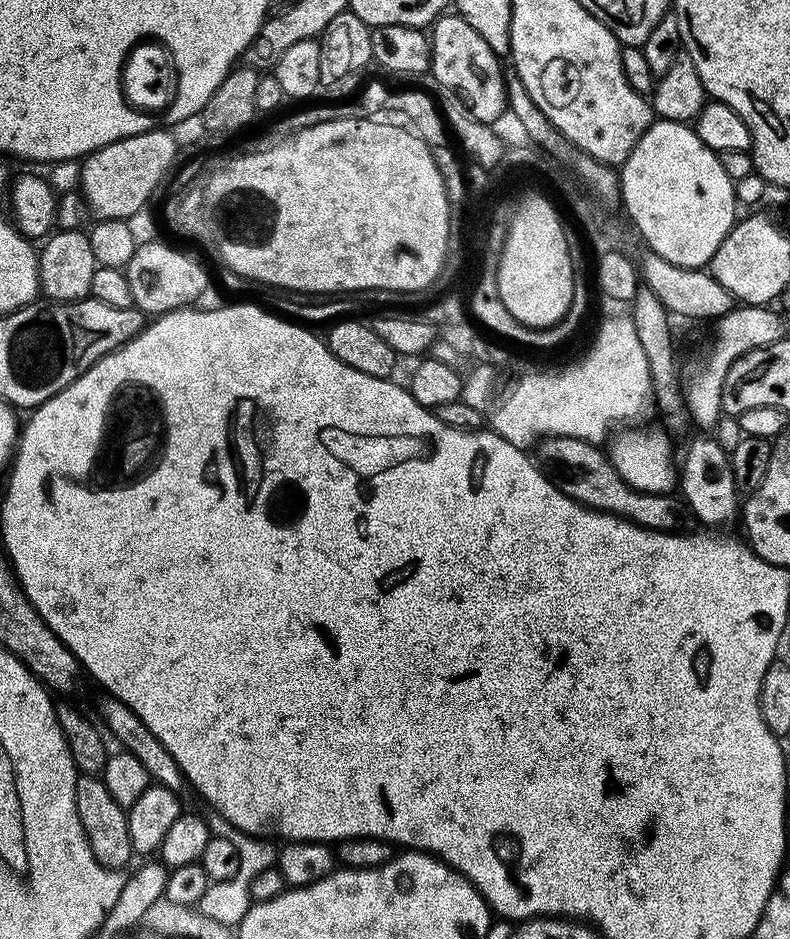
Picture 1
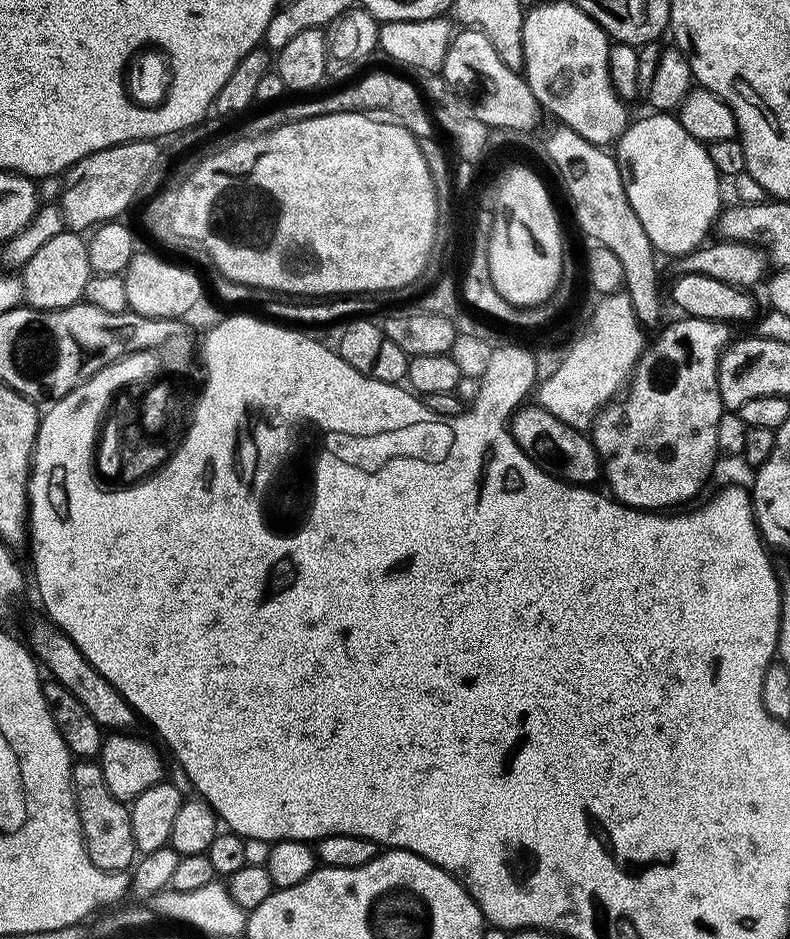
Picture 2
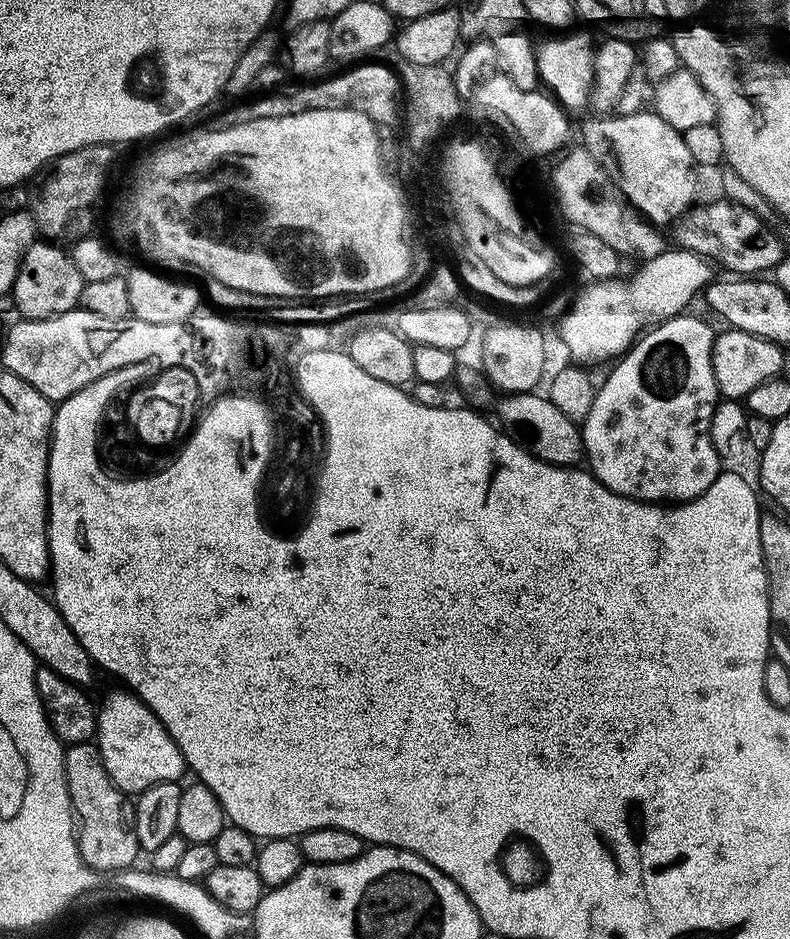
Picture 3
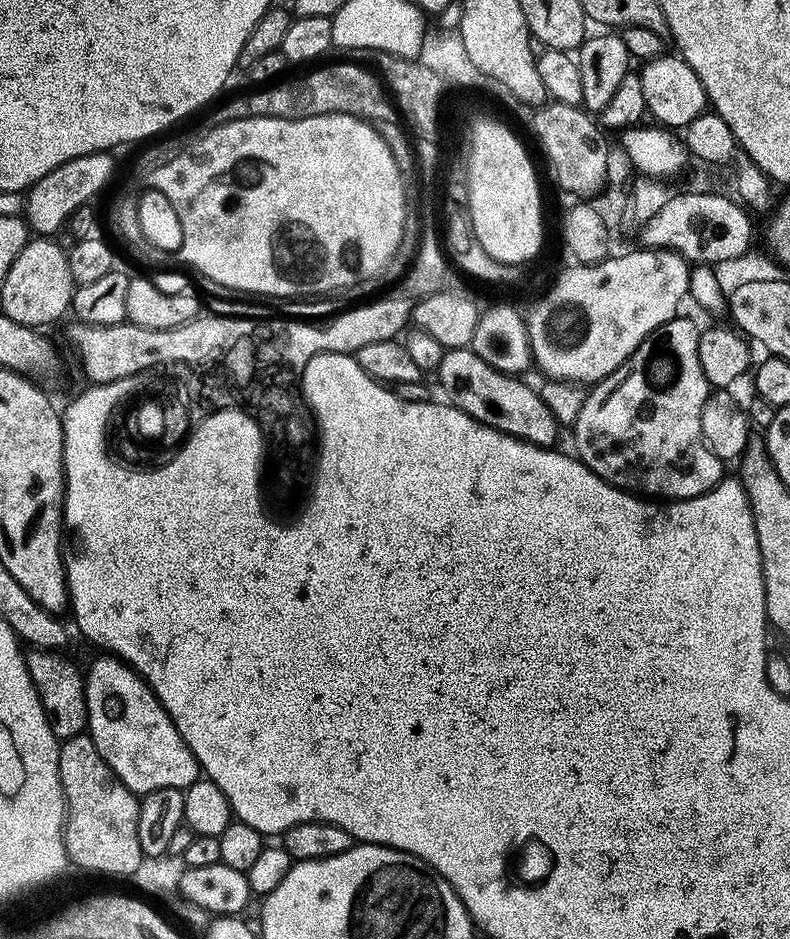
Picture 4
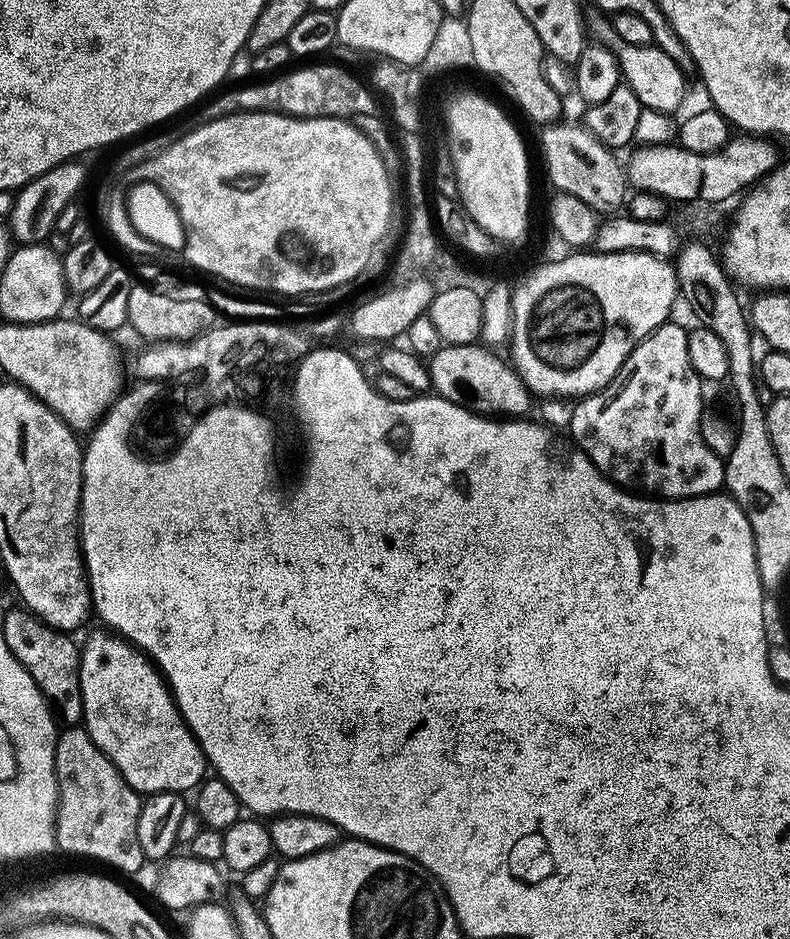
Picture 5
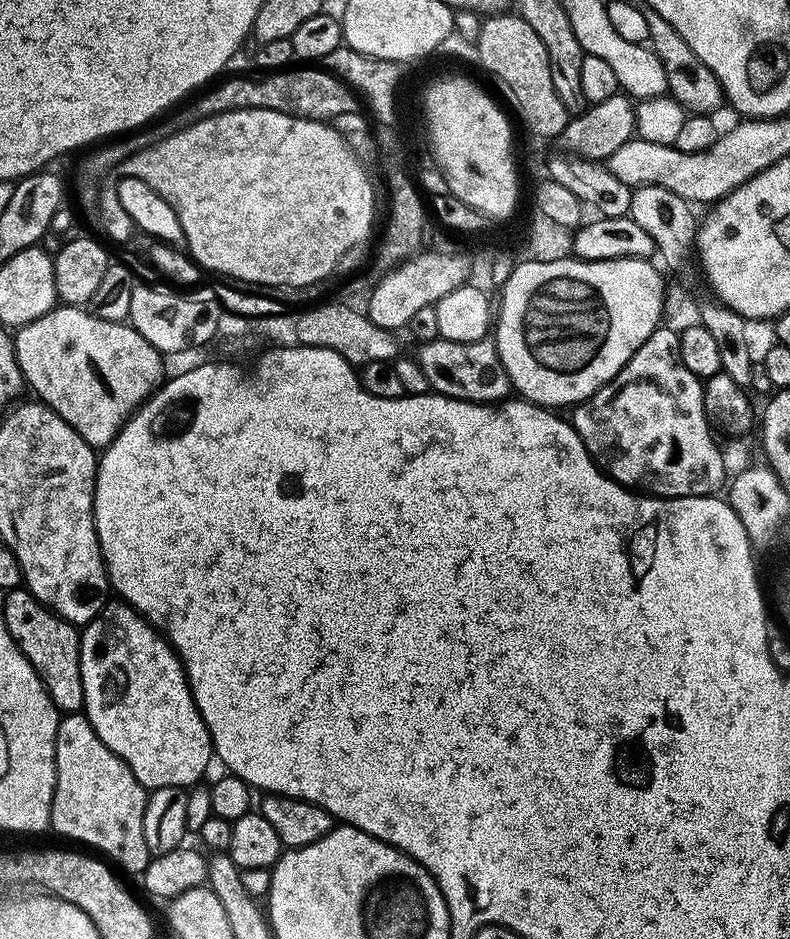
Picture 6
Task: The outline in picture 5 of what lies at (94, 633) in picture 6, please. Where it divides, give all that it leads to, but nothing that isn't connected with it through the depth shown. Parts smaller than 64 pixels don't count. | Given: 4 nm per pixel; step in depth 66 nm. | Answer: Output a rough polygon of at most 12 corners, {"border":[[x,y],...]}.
{"border":[[99,631],[84,724],[135,792],[195,793],[204,753],[168,681]]}

